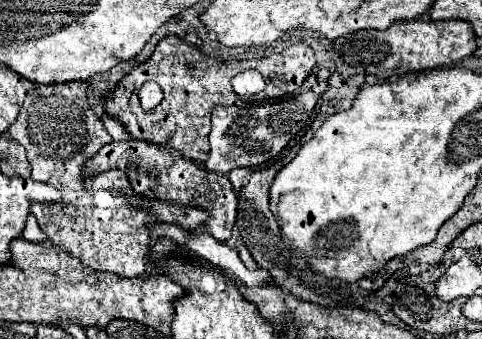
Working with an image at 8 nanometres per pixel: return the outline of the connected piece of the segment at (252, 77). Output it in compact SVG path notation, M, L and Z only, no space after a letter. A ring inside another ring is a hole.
M248 69L248 71L244 71L232 79L232 87L238 95L246 97L246 95L260 93L264 89L264 79L256 69Z

